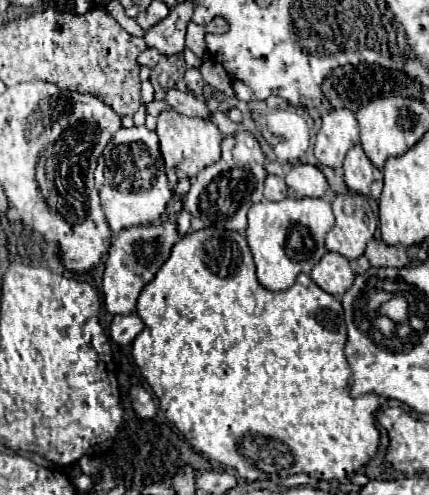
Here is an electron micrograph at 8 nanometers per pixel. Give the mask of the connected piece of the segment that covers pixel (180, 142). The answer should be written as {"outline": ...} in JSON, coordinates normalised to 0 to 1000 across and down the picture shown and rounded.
{"outline":[[[385,222],[366,238],[361,267],[371,275],[371,299],[375,299],[375,315],[385,323],[385,347],[389,347],[399,376],[413,372],[417,364],[455,360],[464,352],[464,343],[473,343],[510,323],[520,271],[492,242],[478,242],[464,234],[441,238],[408,222]]]}

